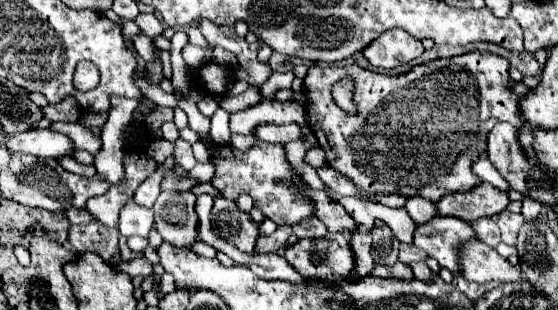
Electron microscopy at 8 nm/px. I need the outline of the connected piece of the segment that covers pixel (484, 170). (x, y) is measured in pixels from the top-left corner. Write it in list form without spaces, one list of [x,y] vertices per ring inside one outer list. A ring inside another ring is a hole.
[[[481,155],[481,161],[477,161],[477,165],[473,165],[473,171],[475,171],[483,181],[495,185],[495,187],[501,189],[501,191],[509,191],[509,189],[511,189],[509,183],[501,177],[501,173],[495,169],[495,165],[493,165],[485,155]]]

